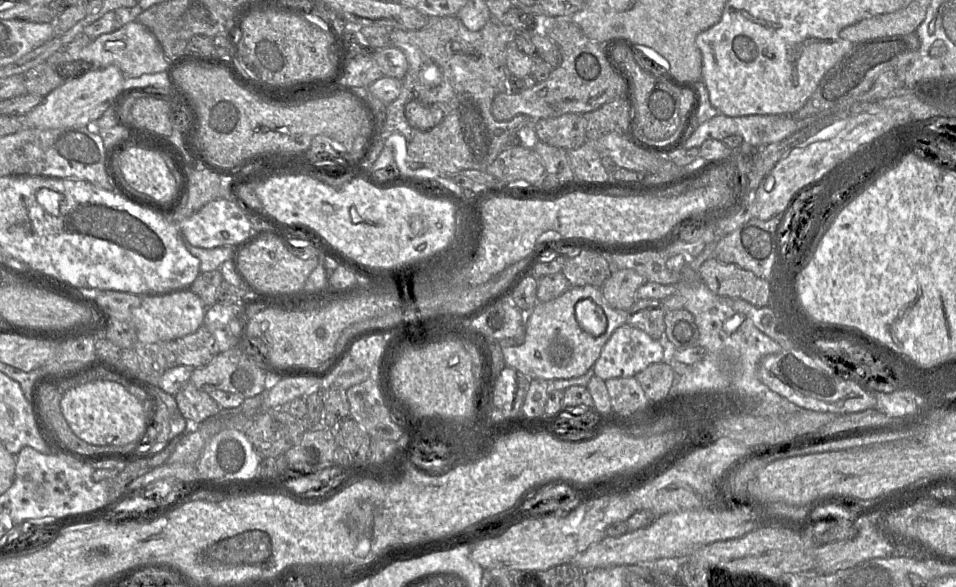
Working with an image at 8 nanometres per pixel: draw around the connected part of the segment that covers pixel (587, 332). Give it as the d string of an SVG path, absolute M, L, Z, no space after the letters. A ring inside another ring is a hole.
M571 287L561 296L538 302L526 313L526 331L520 345L503 348L505 365L530 379L570 379L585 374L600 356L613 332L627 323L628 311L611 307L600 288Z

